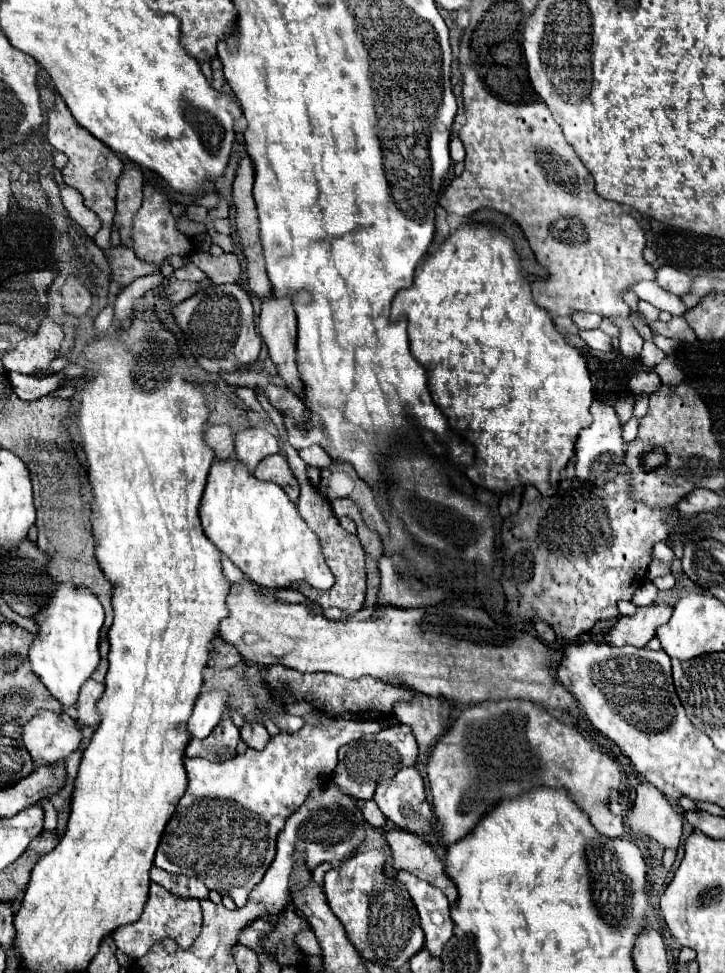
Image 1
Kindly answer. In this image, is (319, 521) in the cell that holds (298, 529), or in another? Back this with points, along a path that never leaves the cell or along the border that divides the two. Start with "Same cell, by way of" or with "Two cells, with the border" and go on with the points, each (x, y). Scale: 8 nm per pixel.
Two cells, with the border (333, 575), (326, 564), (320, 539), (306, 524), (304, 518), (300, 516), (297, 503)

